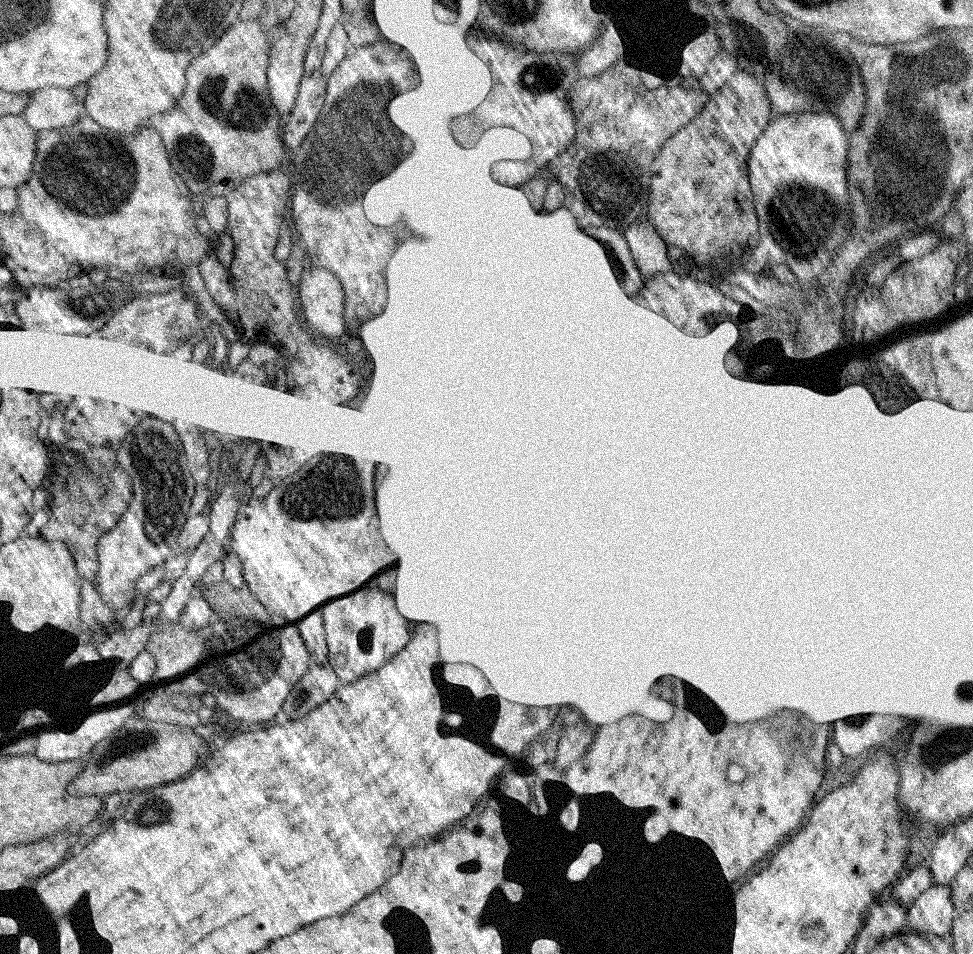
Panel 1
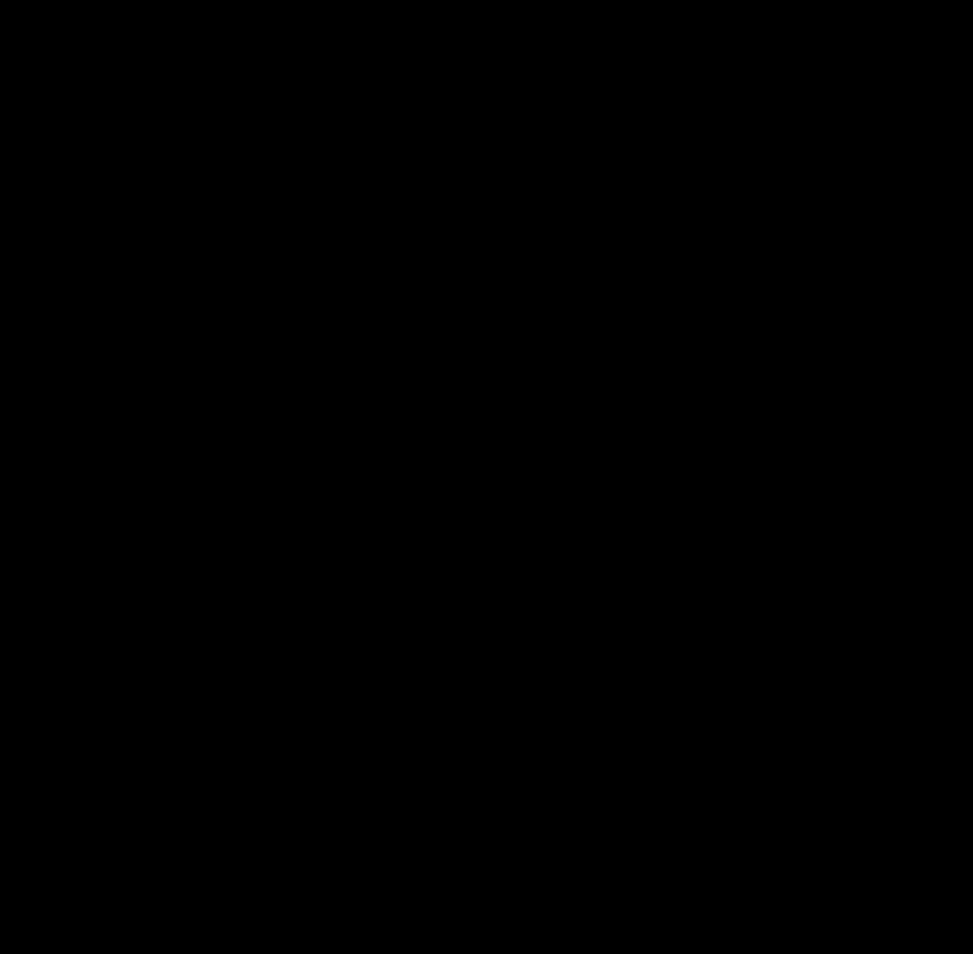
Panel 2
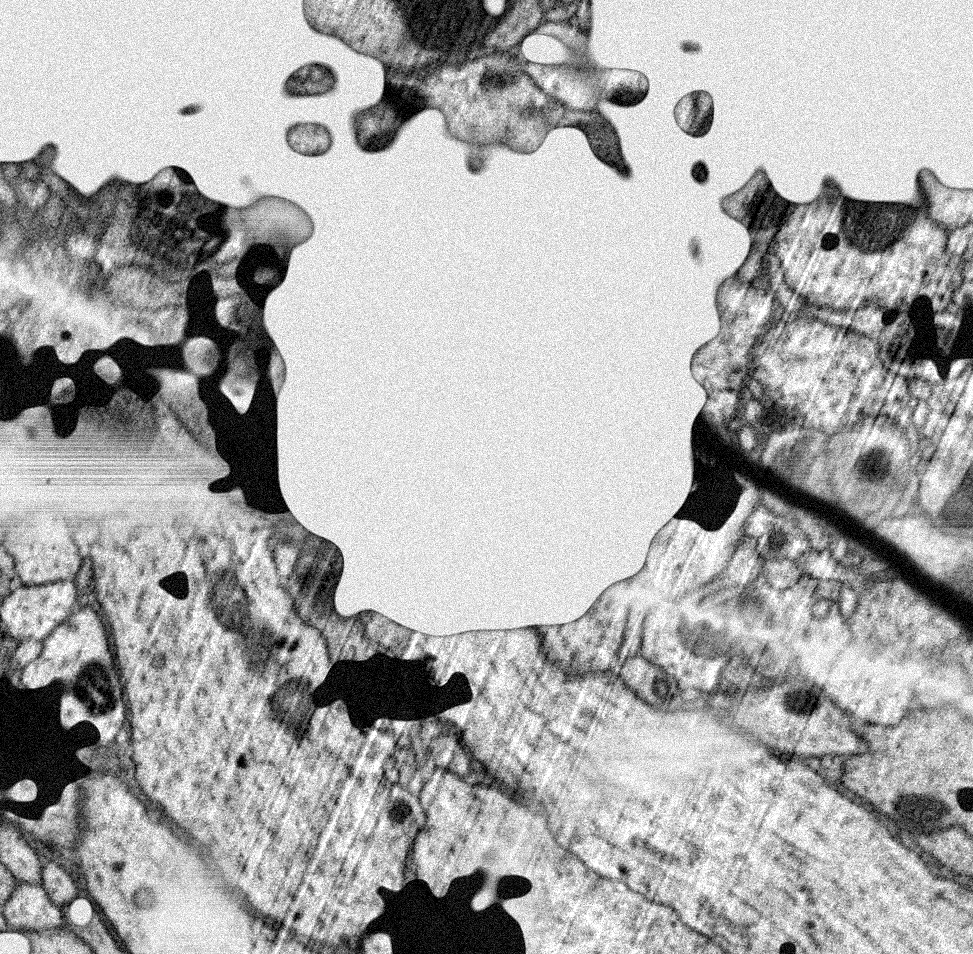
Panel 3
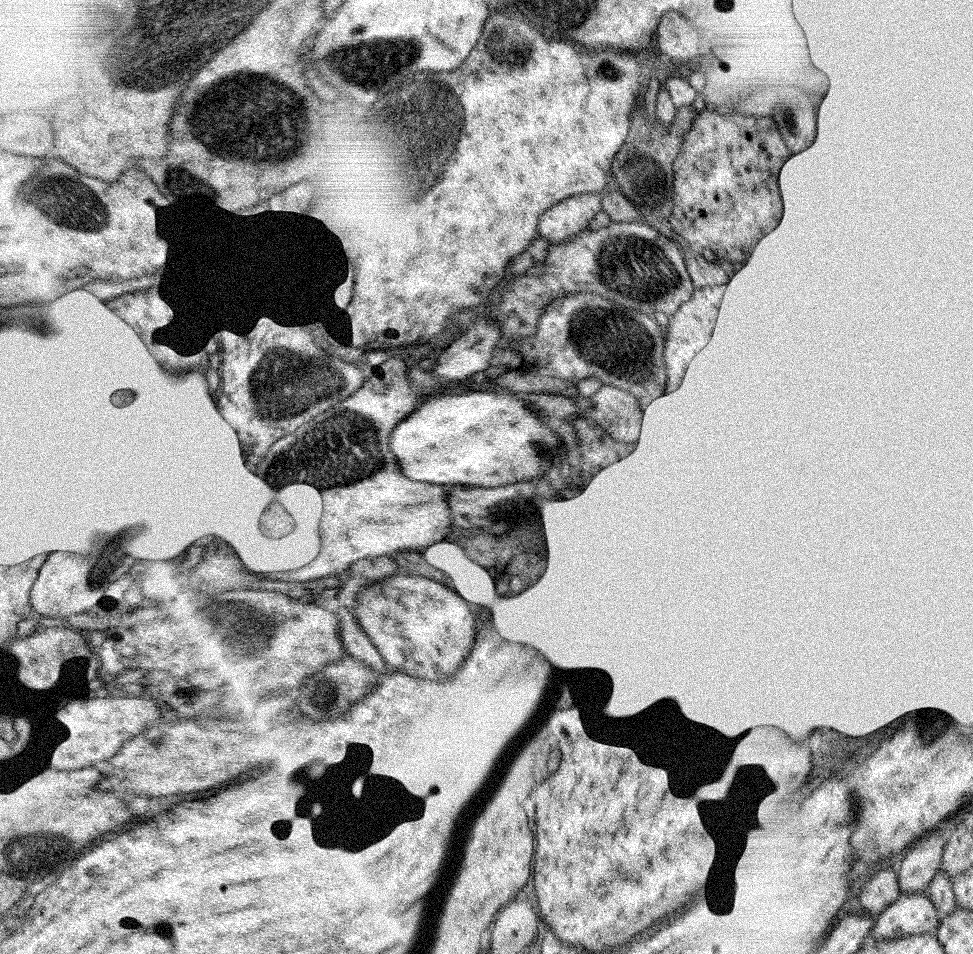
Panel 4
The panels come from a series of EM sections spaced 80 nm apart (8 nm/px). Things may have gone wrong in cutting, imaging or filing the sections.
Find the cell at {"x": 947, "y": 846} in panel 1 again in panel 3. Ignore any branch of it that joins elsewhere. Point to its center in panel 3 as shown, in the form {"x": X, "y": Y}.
{"x": 14, "y": 853}

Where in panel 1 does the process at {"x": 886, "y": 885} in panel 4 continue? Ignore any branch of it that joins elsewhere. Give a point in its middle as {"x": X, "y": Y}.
{"x": 906, "y": 893}

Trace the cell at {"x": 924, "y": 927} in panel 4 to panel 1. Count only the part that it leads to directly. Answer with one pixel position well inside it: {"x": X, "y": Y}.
{"x": 933, "y": 914}

